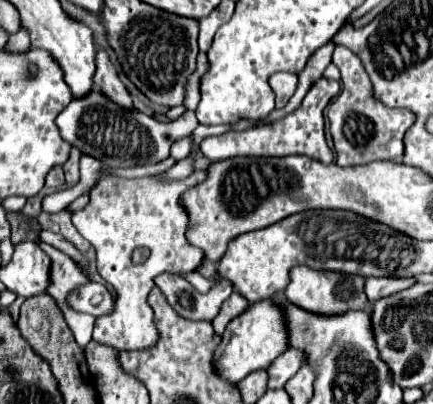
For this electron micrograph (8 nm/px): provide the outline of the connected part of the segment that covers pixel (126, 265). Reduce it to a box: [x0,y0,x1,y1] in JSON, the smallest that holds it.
[72,169,206,351]

